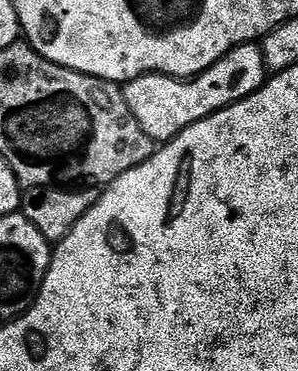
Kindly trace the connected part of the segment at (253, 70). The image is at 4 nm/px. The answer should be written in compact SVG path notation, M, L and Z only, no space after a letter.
M246 42L232 52L228 52L212 68L194 78L170 78L166 74L145 74L134 78L122 86L124 100L128 100L128 108L132 116L136 116L136 124L144 128L144 132L156 144L170 142L180 132L184 132L192 124L252 96L268 81L268 71L264 64L262 48L258 42Z

